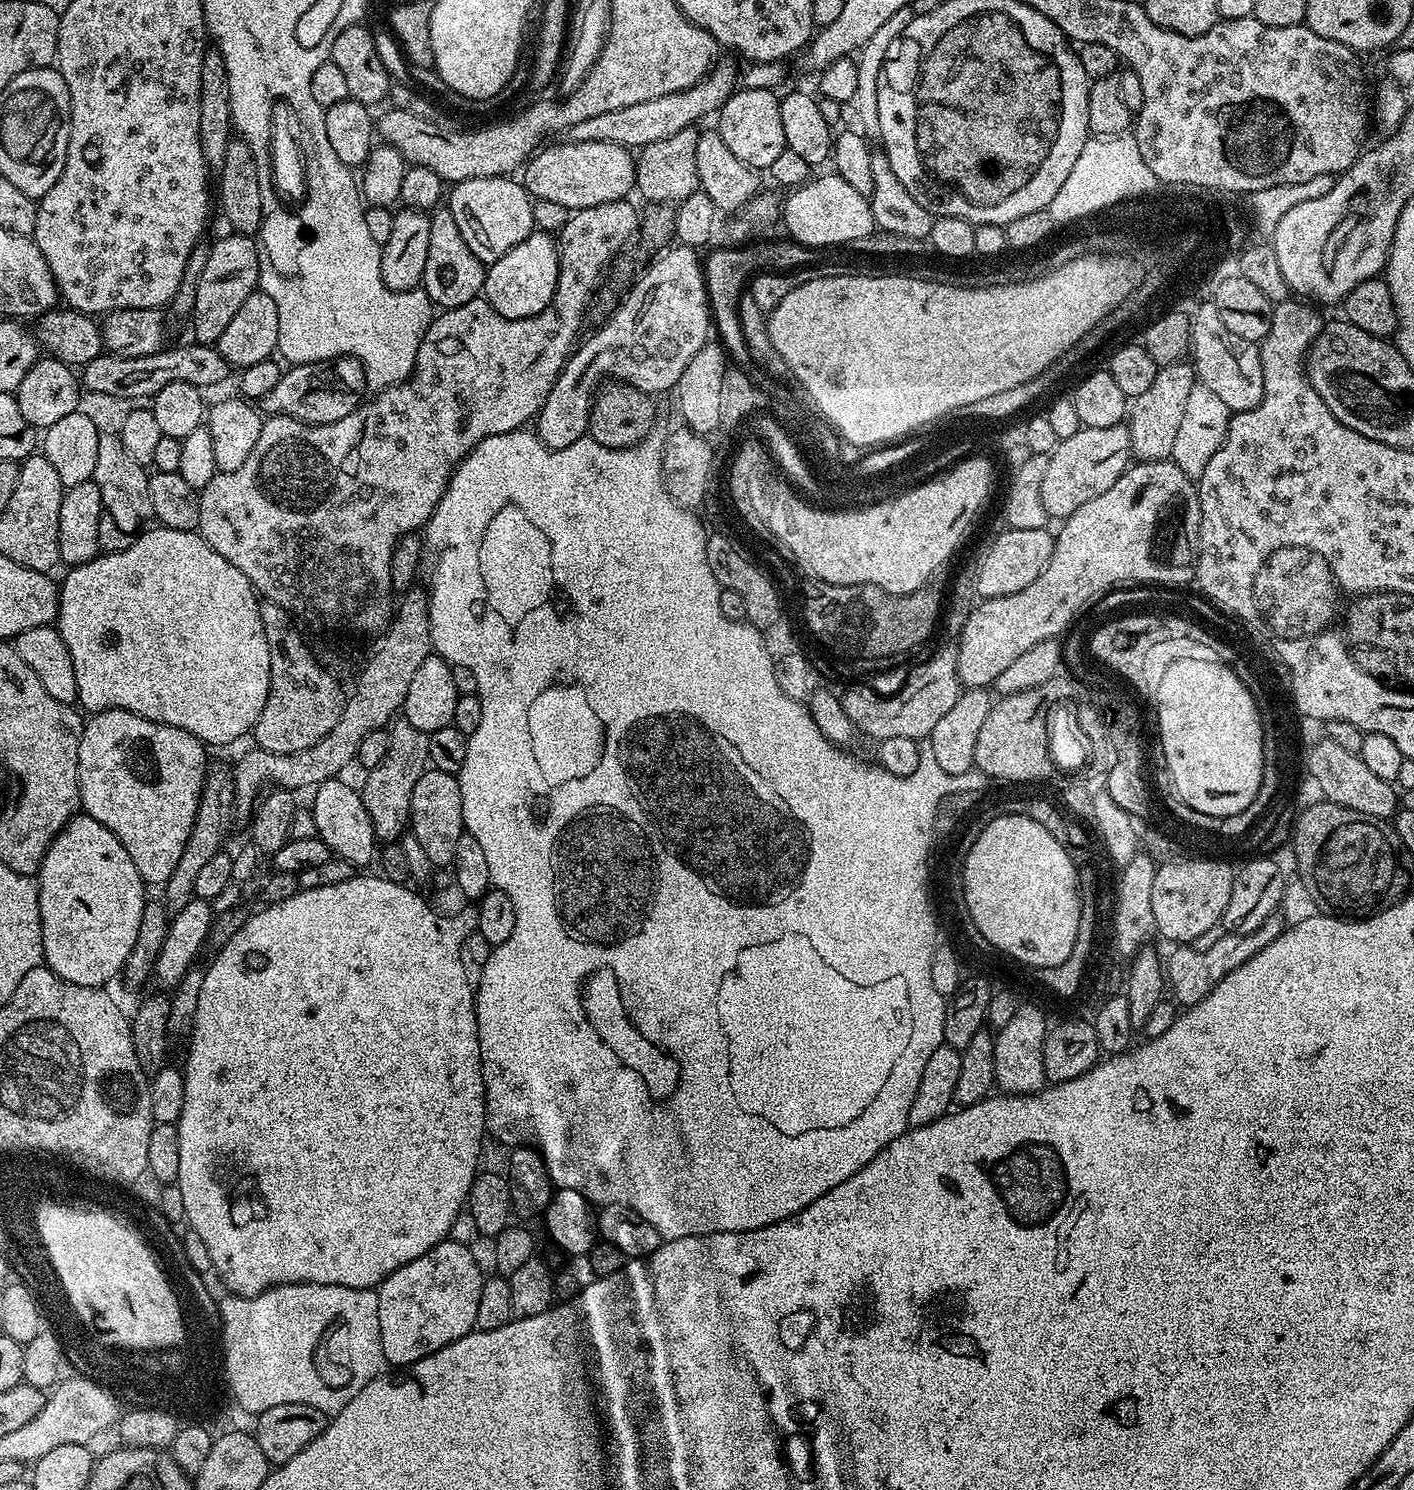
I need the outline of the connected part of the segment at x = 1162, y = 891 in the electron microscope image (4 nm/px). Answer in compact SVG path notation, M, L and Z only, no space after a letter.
M1222 859L1220 866L1183 866L1171 863L1157 867L1150 903L1154 906L1156 931L1161 937L1164 935L1166 939L1173 940L1173 945L1188 946L1223 921L1226 902L1230 902L1234 875L1234 868L1229 864L1227 859Z

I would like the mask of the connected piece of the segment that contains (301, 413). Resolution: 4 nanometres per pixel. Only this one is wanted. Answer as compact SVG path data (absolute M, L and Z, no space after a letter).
M341 356L339 360L323 360L320 364L291 365L281 375L278 386L264 396L262 408L265 413L289 416L304 424L329 424L359 408L363 392L366 392L363 365L351 356Z

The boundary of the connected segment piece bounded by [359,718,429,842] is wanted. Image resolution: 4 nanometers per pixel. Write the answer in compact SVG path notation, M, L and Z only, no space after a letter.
M403 718L397 719L388 732L386 758L382 758L378 766L367 769L364 788L359 789L377 841L399 841L410 820L414 782L418 782L428 767L428 733L410 726Z

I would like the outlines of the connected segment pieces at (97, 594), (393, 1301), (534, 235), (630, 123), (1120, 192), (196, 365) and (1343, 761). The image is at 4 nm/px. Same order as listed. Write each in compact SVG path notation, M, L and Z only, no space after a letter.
M155 526L149 532L137 535L126 550L105 552L95 556L90 562L78 564L67 569L64 581L59 581L60 605L54 621L54 627L62 634L66 642L66 650L70 650L70 662L74 662L74 679L78 682L76 695L79 707L85 713L105 712L108 708L117 708L138 714L147 720L159 724L169 724L178 730L186 730L194 734L205 746L212 744L232 744L244 735L251 733L262 714L262 706L266 706L266 698L270 690L270 646L266 646L266 630L262 630L260 617L261 601L252 584L238 570L238 566L230 566L218 550L214 550L201 538L199 531L187 532L163 526Z
M455 1238L443 1240L438 1246L426 1250L422 1258L414 1258L414 1262L406 1262L406 1266L394 1270L394 1274L378 1285L378 1326L385 1361L389 1365L400 1364L396 1366L413 1364L473 1331L478 1318L478 1294L482 1294L485 1279L475 1254Z
M534 230L514 250L502 254L492 264L487 265L484 274L483 299L502 318L521 320L530 318L542 310L546 310L548 303L556 293L558 272L560 270L560 254L558 244L549 233Z
M717 63L712 71L692 88L674 94L666 94L650 102L638 102L635 106L622 106L622 110L609 110L595 118L586 118L578 126L569 128L566 136L571 142L610 142L629 150L645 148L650 142L671 138L678 130L693 127L703 116L719 113L723 104L738 88L738 69L732 64Z
M1089 135L1088 141L1082 146L1082 154L1078 154L1078 162L1074 162L1066 182L1062 182L1062 190L1054 194L1046 211L1057 225L1068 224L1079 216L1092 216L1100 211L1103 213L1112 205L1144 198L1142 196L1155 188L1158 188L1156 172L1150 170L1146 162L1142 162L1142 153L1138 151L1135 135Z
M180 344L177 348L165 347L163 350L146 357L118 357L102 354L94 358L94 362L83 365L82 384L89 392L114 394L119 398L139 398L143 395L156 396L162 386L170 386L170 382L190 382L190 386L201 390L209 390L220 384L230 373L230 365L222 358L220 351L212 344Z
M1320 738L1316 751L1307 754L1307 764L1309 774L1316 779L1316 784L1324 795L1321 797L1327 803L1358 810L1379 820L1388 820L1397 815L1398 792L1393 781L1378 778L1378 774L1373 774L1359 755L1338 746L1337 742Z

